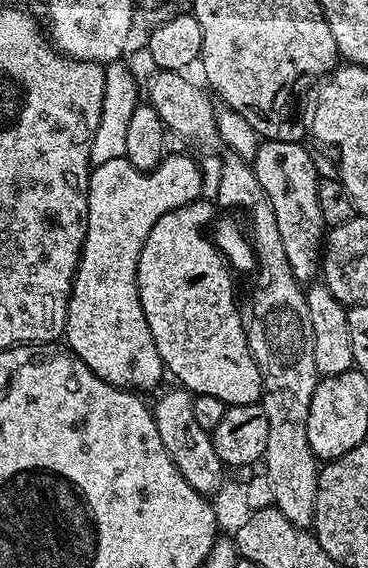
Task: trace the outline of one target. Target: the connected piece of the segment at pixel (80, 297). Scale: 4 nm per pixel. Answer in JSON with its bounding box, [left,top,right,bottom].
[64,155,203,394]

